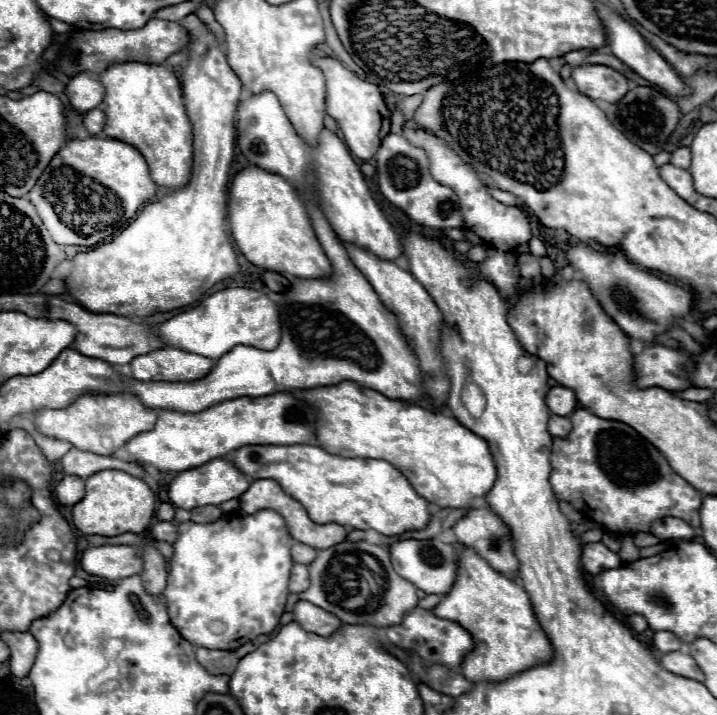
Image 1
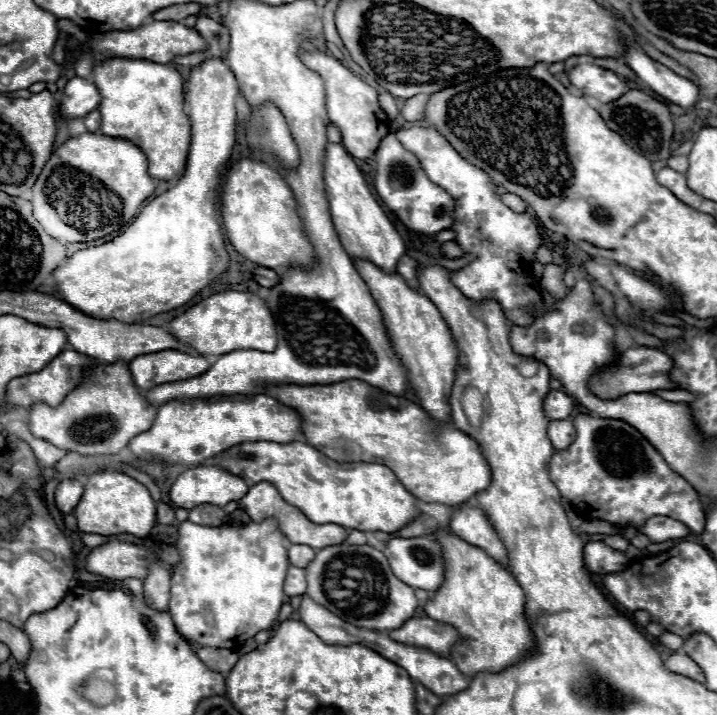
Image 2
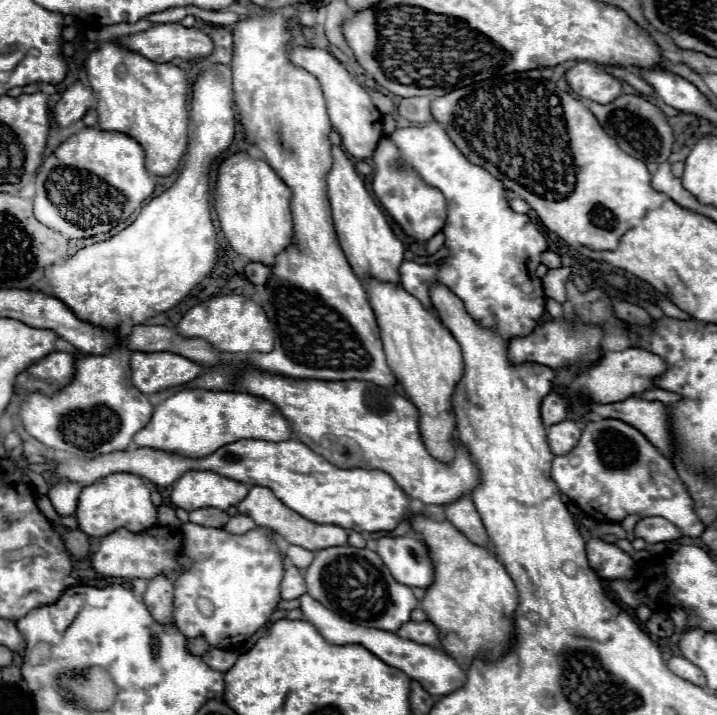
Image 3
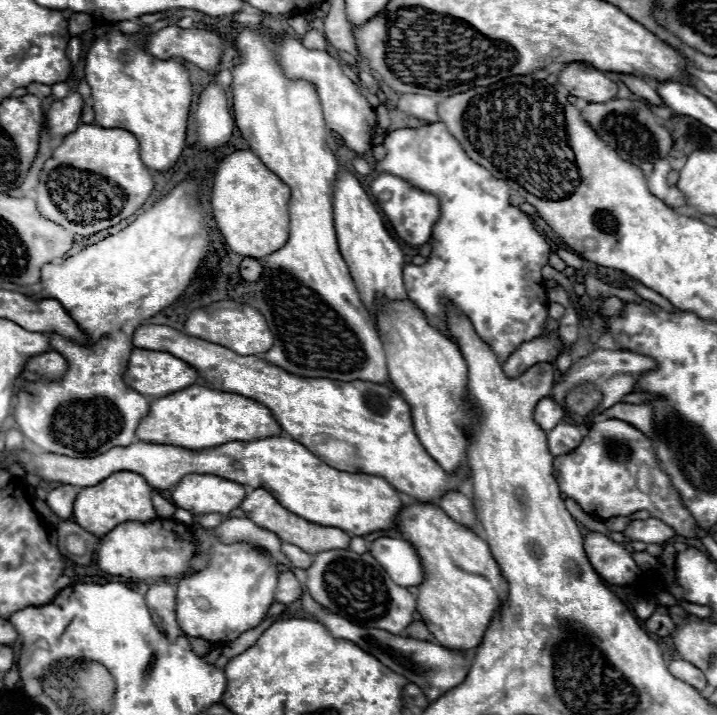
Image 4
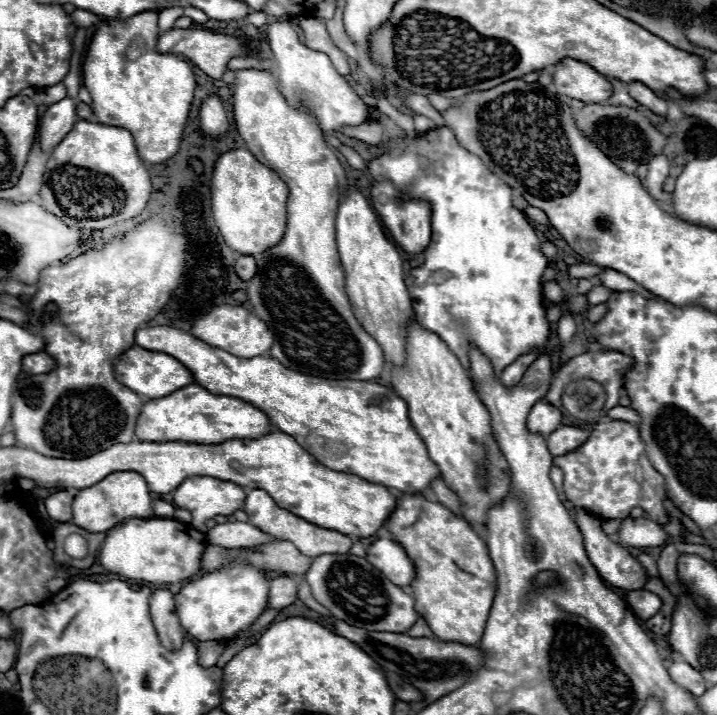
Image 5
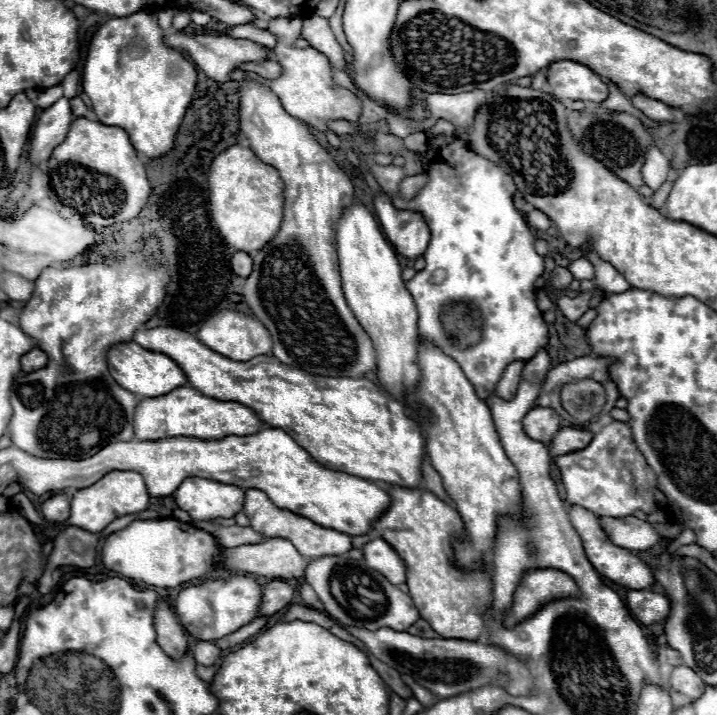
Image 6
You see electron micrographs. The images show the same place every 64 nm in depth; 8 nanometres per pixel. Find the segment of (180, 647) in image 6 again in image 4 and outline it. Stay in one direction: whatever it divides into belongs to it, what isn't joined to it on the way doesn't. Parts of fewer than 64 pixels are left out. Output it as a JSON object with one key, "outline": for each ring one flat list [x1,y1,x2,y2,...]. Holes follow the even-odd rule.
{"outline":[[166,580,152,582,146,592,146,604,150,608,150,614,156,622,156,626,160,628,162,634,166,634,172,640,182,634,176,624,174,596,176,596,176,588,172,584,168,584]]}

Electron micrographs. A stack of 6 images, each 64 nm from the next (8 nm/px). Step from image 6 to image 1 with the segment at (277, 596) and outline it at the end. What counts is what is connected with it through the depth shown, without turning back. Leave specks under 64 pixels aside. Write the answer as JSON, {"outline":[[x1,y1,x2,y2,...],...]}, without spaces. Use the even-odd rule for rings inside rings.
{"outline":[[294,564,288,590,290,590,290,592,304,592,308,586,310,586,308,566,306,566,306,564]]}

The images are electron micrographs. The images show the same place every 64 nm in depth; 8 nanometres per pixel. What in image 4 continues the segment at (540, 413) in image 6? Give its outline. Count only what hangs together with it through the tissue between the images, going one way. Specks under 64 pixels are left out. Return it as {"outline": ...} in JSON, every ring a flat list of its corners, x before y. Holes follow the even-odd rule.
{"outline":[[546,396,538,402,536,406,536,412,534,412,534,420,542,426,542,430,552,430,556,424,560,424,564,418,564,408,552,398,552,396]]}

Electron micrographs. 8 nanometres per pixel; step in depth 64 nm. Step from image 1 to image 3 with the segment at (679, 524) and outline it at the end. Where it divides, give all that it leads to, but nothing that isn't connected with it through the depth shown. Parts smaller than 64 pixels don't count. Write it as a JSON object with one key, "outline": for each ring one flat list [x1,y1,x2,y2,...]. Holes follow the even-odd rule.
{"outline":[[650,516,650,518,642,518,636,528,634,528,636,538,644,538,648,544,656,544,656,542,668,542,668,540,676,540,682,536,680,528,670,524,666,518,660,516]]}

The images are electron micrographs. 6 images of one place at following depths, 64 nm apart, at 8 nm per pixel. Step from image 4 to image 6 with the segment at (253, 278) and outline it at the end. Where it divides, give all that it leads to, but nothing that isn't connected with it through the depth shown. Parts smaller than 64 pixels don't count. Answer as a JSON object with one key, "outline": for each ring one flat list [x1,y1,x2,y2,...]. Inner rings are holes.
{"outline":[[236,252,232,256,232,270,234,270,234,274,238,274,242,278,250,276,250,272,252,272,252,258,246,252]]}

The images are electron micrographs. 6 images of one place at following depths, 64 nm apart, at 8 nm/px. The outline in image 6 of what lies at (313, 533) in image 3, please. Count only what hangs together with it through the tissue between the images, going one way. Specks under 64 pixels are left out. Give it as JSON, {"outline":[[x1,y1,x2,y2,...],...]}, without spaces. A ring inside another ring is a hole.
{"outline":[[246,490,246,502,244,502,244,514,250,518,250,526,264,534,266,538,286,538,290,540,296,550,306,556,306,558,322,558,322,556,340,556,340,554,346,554,348,550,352,550,352,540,348,534,342,534,342,532,336,532,336,530,330,530,330,528,322,528,302,516,296,516,292,514,290,510,282,510,278,506,272,504,272,500,262,492,262,490]]}

